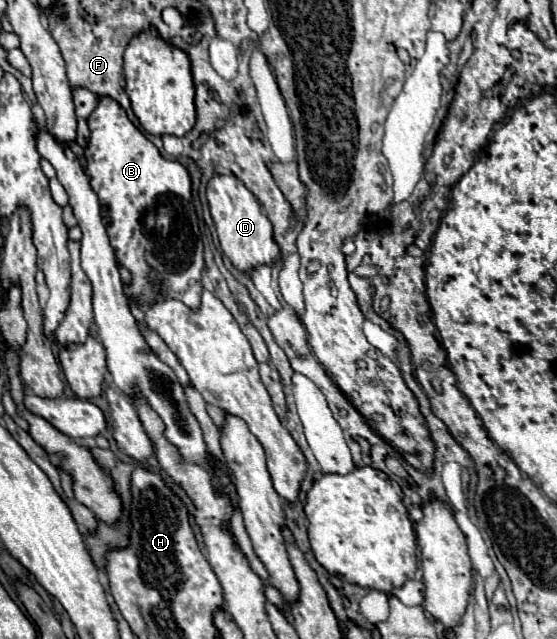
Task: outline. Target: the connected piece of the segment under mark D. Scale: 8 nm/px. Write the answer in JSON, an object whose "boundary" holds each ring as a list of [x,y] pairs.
{"boundary":[[[213,175],[205,187],[205,195],[219,235],[219,245],[237,269],[247,273],[251,265],[269,265],[279,259],[279,247],[273,241],[271,223],[263,215],[255,195],[243,185],[241,179],[235,175]]]}

